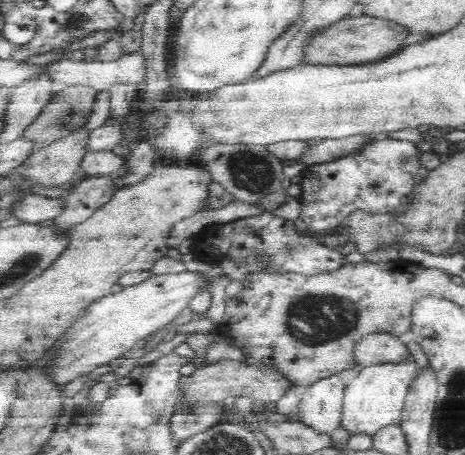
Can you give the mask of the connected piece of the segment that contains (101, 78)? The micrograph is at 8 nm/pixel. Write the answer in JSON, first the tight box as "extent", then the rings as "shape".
{"extent":[50,51,146,89],"shape":[[[140,51],[134,53],[123,54],[117,60],[113,61],[79,61],[63,59],[58,65],[55,63],[50,72],[52,79],[57,82],[58,85],[87,85],[100,89],[109,89],[112,86],[117,85],[129,85],[141,89],[146,77],[146,66],[144,56]]]}

